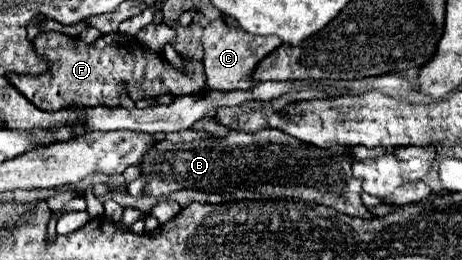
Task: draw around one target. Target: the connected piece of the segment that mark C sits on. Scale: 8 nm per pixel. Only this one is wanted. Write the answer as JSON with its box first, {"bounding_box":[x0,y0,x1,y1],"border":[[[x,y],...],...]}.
{"bounding_box":[203,17,283,89],"border":[[[217,17],[203,31],[203,65],[207,75],[207,85],[211,89],[251,89],[257,83],[251,79],[257,63],[267,57],[273,49],[277,49],[283,41],[279,37],[259,37],[241,29],[241,25],[233,17]]]}

